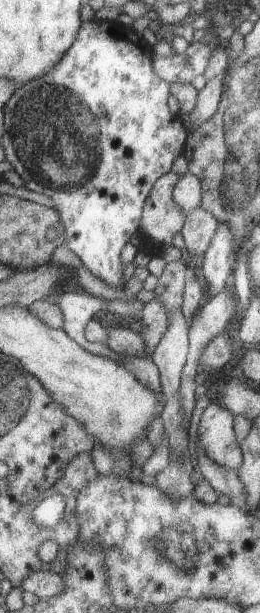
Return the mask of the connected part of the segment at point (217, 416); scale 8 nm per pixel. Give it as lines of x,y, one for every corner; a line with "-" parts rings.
212,399
198,423
198,443
213,463
238,472
242,465
242,451
234,432
234,415

